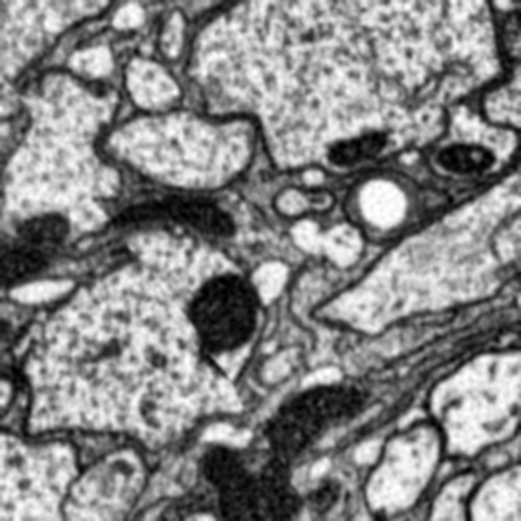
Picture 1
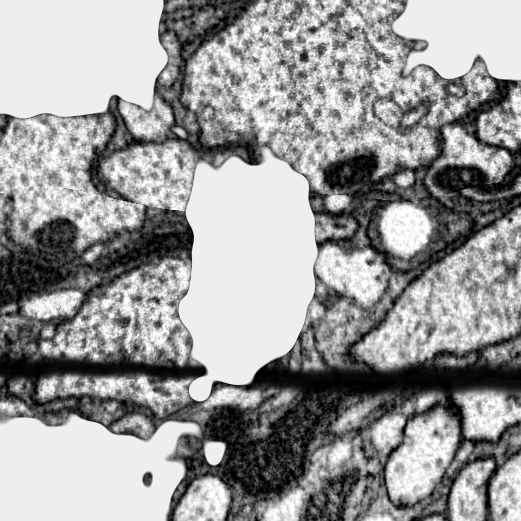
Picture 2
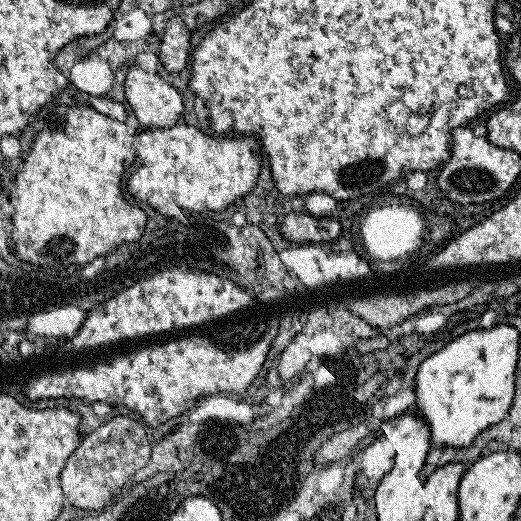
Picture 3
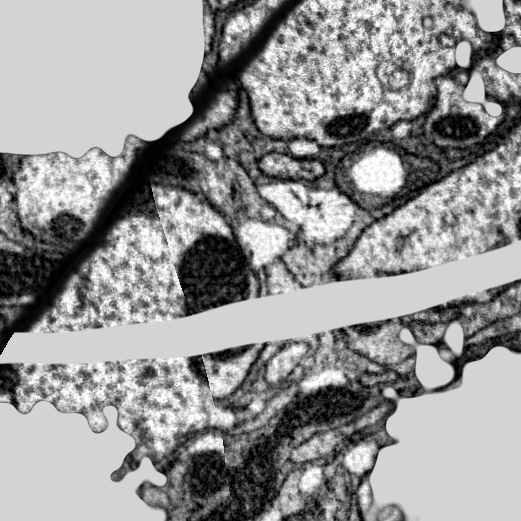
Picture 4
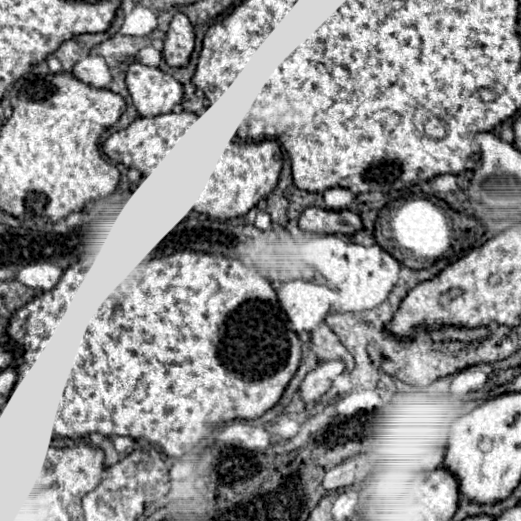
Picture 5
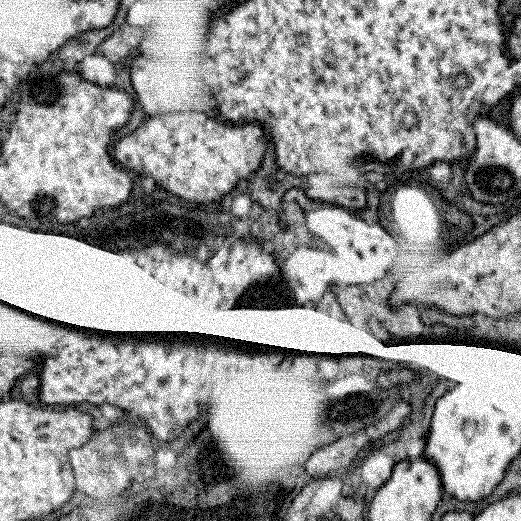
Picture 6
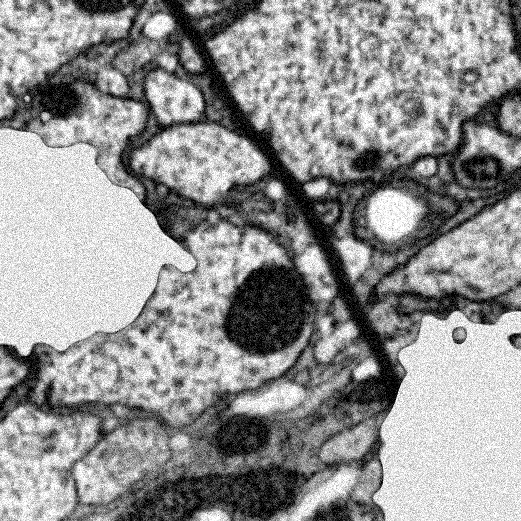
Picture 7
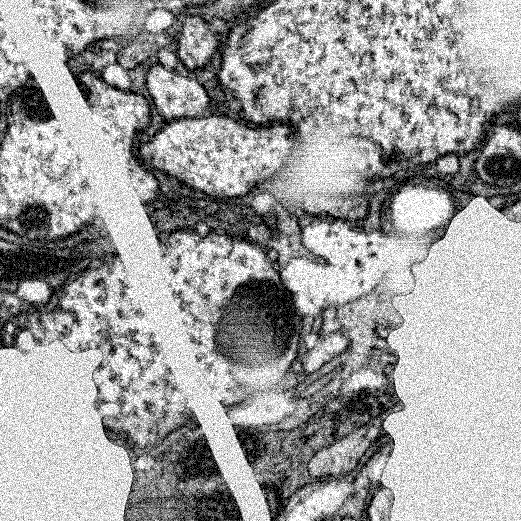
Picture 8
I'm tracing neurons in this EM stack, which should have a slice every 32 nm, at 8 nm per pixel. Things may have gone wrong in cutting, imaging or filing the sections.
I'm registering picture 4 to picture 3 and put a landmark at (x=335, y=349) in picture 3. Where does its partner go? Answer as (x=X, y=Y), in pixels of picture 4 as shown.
(x=339, y=384)

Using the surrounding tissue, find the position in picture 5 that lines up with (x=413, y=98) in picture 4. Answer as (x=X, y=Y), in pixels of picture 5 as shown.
(x=453, y=150)

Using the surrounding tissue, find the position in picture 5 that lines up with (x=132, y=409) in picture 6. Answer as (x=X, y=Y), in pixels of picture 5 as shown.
(x=144, y=435)

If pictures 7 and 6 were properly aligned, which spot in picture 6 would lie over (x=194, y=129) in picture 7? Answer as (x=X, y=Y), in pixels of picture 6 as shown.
(x=180, y=119)

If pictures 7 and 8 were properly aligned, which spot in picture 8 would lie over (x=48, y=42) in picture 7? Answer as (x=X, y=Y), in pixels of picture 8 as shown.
(x=54, y=35)

